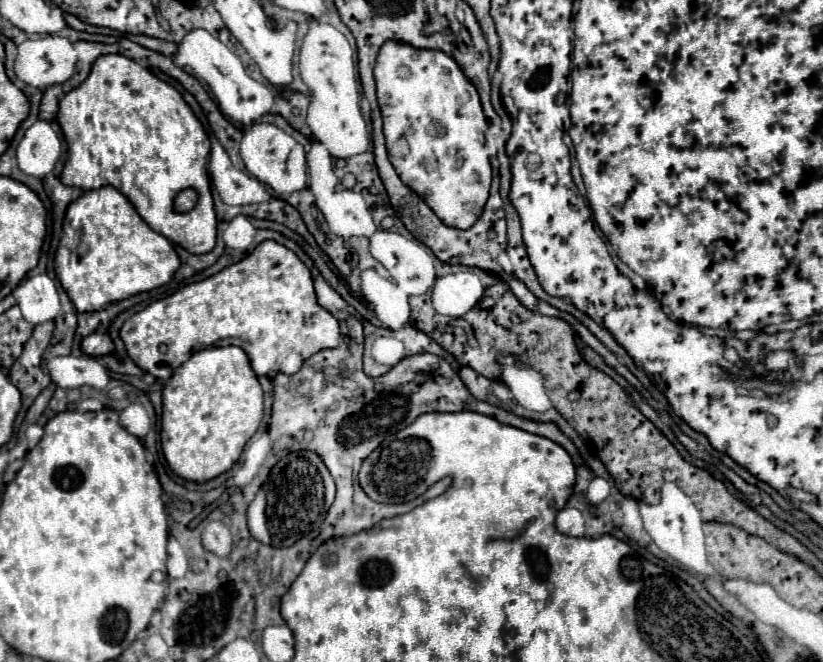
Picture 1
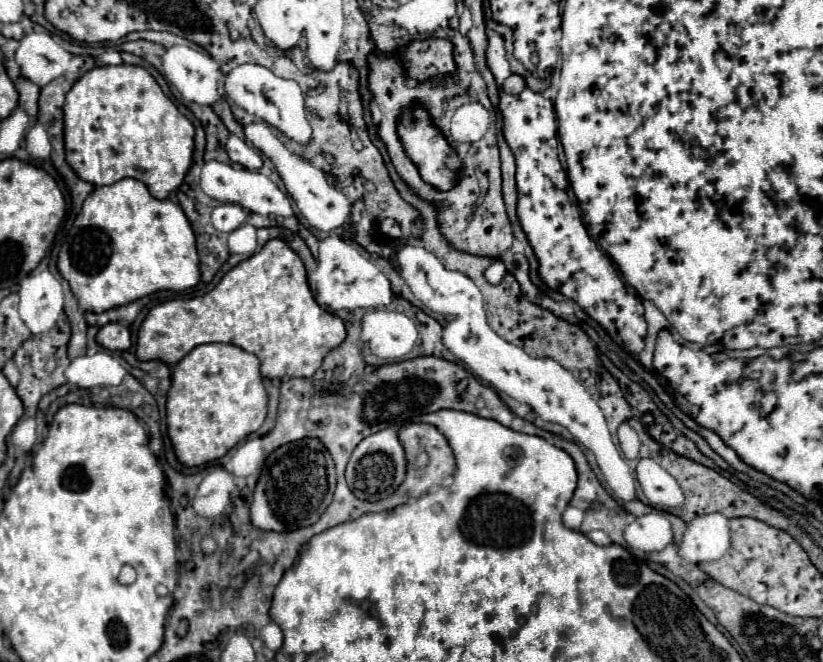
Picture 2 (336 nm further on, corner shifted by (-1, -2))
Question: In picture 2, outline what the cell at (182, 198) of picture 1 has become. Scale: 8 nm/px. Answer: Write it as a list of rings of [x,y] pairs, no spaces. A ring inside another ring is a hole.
[[[129,177],[113,185],[93,189],[93,193],[85,199],[83,209],[77,215],[73,227],[67,233],[67,239],[59,251],[57,267],[63,279],[71,285],[79,307],[83,311],[93,313],[103,313],[113,307],[127,305],[163,289],[185,291],[189,287],[195,287],[201,279],[195,235],[183,209],[179,209],[179,205],[171,199],[155,199],[147,191],[145,183]]]

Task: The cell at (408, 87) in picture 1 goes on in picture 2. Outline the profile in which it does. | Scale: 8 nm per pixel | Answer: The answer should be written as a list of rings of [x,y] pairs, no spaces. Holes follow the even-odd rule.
[[[423,107],[413,109],[415,127],[403,127],[399,123],[399,137],[411,161],[419,167],[423,181],[431,183],[435,189],[451,189],[457,179],[457,171],[443,165],[443,155],[453,155],[451,145],[445,141],[441,131],[431,123],[429,113]]]

